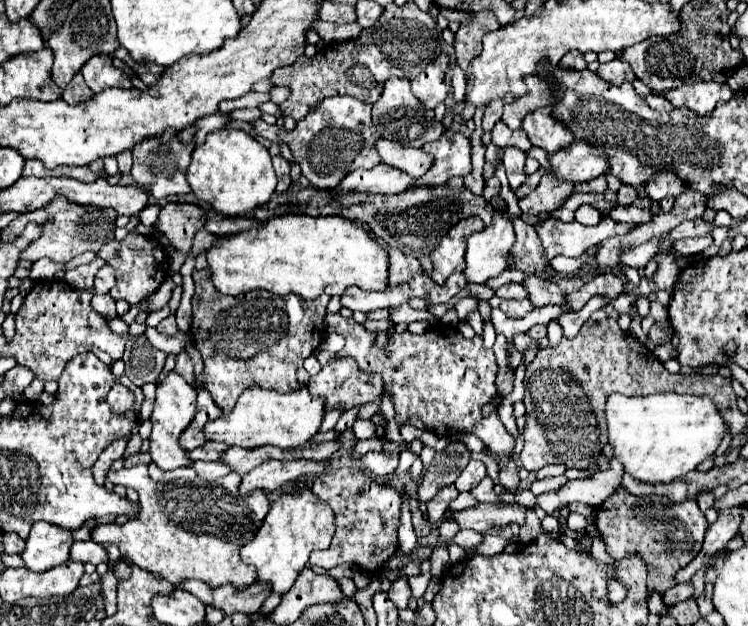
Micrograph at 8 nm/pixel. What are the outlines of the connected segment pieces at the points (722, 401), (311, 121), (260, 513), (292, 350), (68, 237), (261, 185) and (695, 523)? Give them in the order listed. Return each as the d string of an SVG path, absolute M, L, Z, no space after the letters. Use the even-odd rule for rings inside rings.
M607 306L595 312L575 338L563 338L557 348L537 352L525 370L525 448L521 452L523 468L537 472L547 464L563 464L567 468L587 468L607 444L605 402L611 392L625 396L649 396L657 392L689 392L707 396L721 410L727 406L727 386L731 380L719 374L679 376L667 372L657 356L637 338L623 332L617 324L619 314Z
M351 96L325 98L319 108L301 120L293 132L285 132L279 126L269 126L261 118L251 122L253 132L275 144L285 142L293 150L295 160L301 164L303 176L315 188L337 186L349 172L357 168L373 168L379 164L379 154L375 154L375 142L379 134L371 122L371 104L355 100Z
M139 464L133 468L121 468L119 472L109 470L107 480L113 484L133 488L139 494L139 516L127 520L125 524L99 524L97 528L91 530L91 540L99 544L115 544L123 558L131 560L133 564L137 564L147 572L159 572L171 584L179 584L185 578L193 578L207 582L209 586L233 584L237 588L245 588L255 582L255 568L245 566L241 562L239 548L255 536L255 530L261 526L263 518L269 512L269 500L259 490L255 490L255 494L249 494L247 498L237 494L241 482L239 474L227 474L213 482L203 480L203 484L187 482L183 486L177 486L175 482L153 480L147 474L147 466Z
M195 270L193 324L191 336L195 348L205 360L203 388L215 404L229 414L239 394L249 386L265 386L279 392L295 392L301 388L297 370L311 356L325 334L323 320L329 296L303 300L297 294L277 298L271 292L255 290L241 296L223 296L211 282L211 272Z
M55 198L49 206L41 208L39 212L27 214L29 220L33 218L33 222L37 222L41 226L41 236L37 240L33 240L23 252L21 252L21 260L29 260L35 262L39 258L49 258L53 262L65 264L67 260L93 250L99 252L103 244L113 240L113 232L115 232L115 210L111 208L97 208L97 206L75 206L73 202L67 202L67 198ZM47 216L55 218L49 220Z
M215 130L207 140L193 150L187 168L187 182L201 204L223 216L245 216L253 208L269 202L277 176L271 164L271 154L251 134L243 130Z
M617 488L601 506L595 508L595 526L603 542L607 544L607 552L611 558L623 560L633 558L635 554L643 558L647 566L647 596L651 596L655 592L665 594L669 588L675 586L675 572L687 566L699 554L703 534L709 524L697 506L697 500L685 500L681 504L675 504L665 496L633 496L625 488Z

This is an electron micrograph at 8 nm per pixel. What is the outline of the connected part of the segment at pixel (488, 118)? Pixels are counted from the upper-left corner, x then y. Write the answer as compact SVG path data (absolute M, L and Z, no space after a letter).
M505 96L501 100L495 100L495 102L489 102L489 106L485 108L485 114L483 114L483 120L481 120L481 126L483 126L483 132L489 132L497 120L501 120L501 114L503 114L503 106L507 102L515 100L515 96Z

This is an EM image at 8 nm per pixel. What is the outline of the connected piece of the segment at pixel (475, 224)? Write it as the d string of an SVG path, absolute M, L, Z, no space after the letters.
M471 216L465 218L461 222L457 222L447 236L443 238L443 242L433 250L431 254L431 262L433 262L433 272L431 278L439 284L443 284L453 272L463 272L465 266L465 242L471 234L483 230L485 224L479 216Z

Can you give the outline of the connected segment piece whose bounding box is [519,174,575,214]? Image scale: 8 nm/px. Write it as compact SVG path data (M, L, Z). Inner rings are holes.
M543 174L539 186L519 200L519 208L525 214L553 212L563 206L563 202L569 198L573 188L575 188L573 182L555 180L551 178L551 174Z

